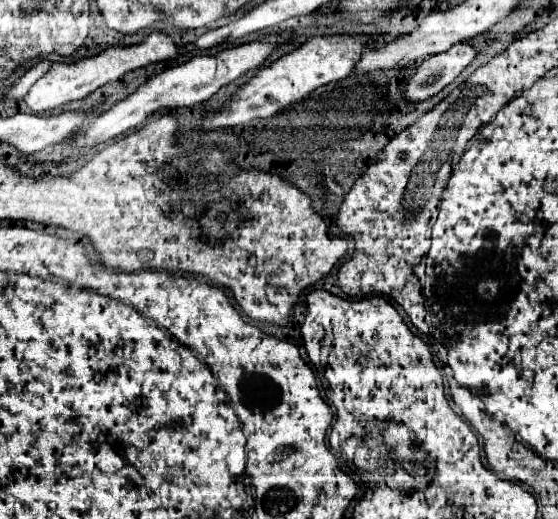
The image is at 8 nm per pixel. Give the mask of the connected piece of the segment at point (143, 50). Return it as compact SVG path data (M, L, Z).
M153 31L145 37L145 41L137 43L137 45L107 47L97 55L81 57L81 59L73 59L73 61L61 59L61 61L55 61L51 71L29 89L29 93L25 95L25 103L37 113L53 111L65 103L89 97L93 91L97 91L105 83L115 81L117 77L123 77L125 73L129 73L133 69L147 67L149 63L157 63L157 61L171 61L177 55L179 55L179 47L175 45L173 37L169 33L163 33L163 31Z

